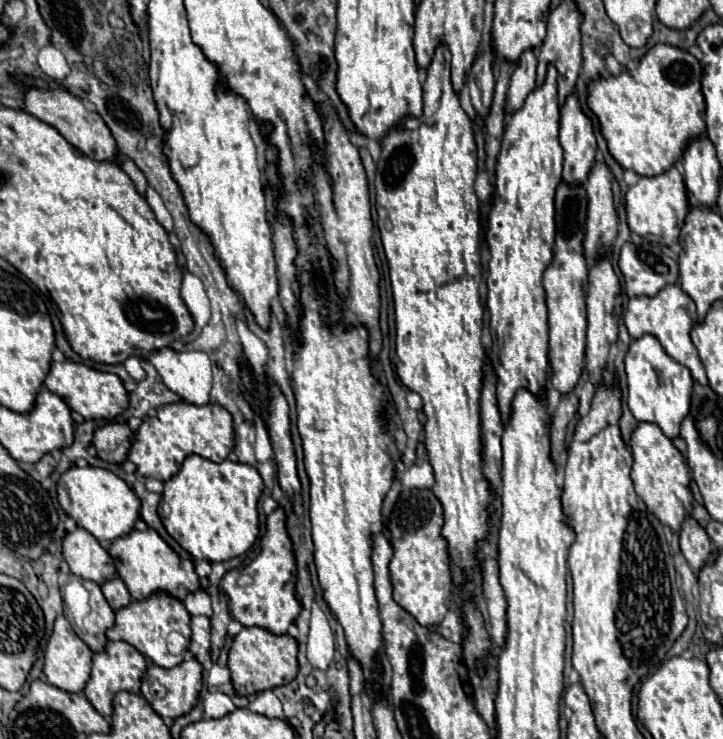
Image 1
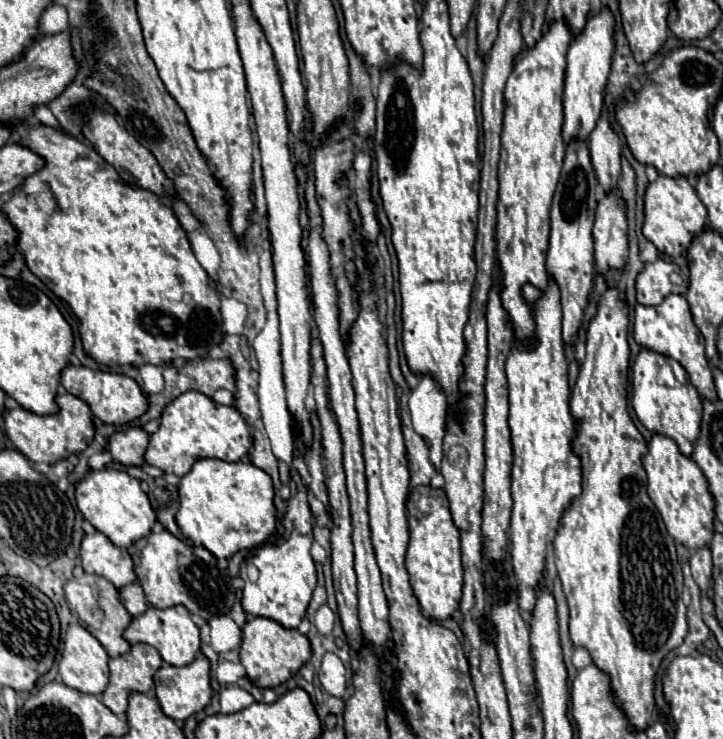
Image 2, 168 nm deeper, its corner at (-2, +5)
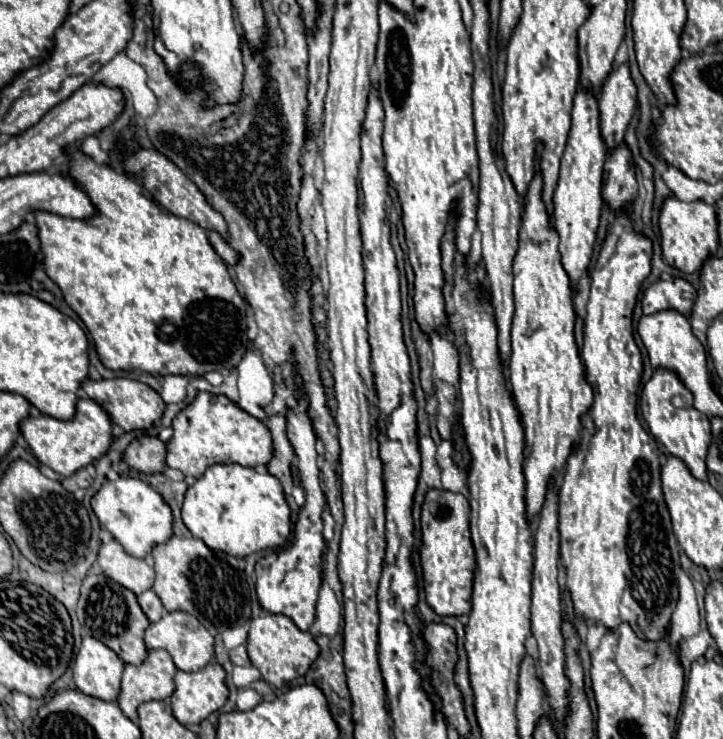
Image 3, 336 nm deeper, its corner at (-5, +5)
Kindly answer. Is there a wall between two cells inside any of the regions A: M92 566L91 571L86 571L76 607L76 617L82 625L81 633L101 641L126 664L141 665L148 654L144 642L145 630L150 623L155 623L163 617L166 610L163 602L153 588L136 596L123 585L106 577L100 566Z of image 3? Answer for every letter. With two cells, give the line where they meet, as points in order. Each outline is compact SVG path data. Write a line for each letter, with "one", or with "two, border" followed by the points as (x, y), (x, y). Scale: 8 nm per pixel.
A: two, border (137, 596), (138, 605), (150, 622)

